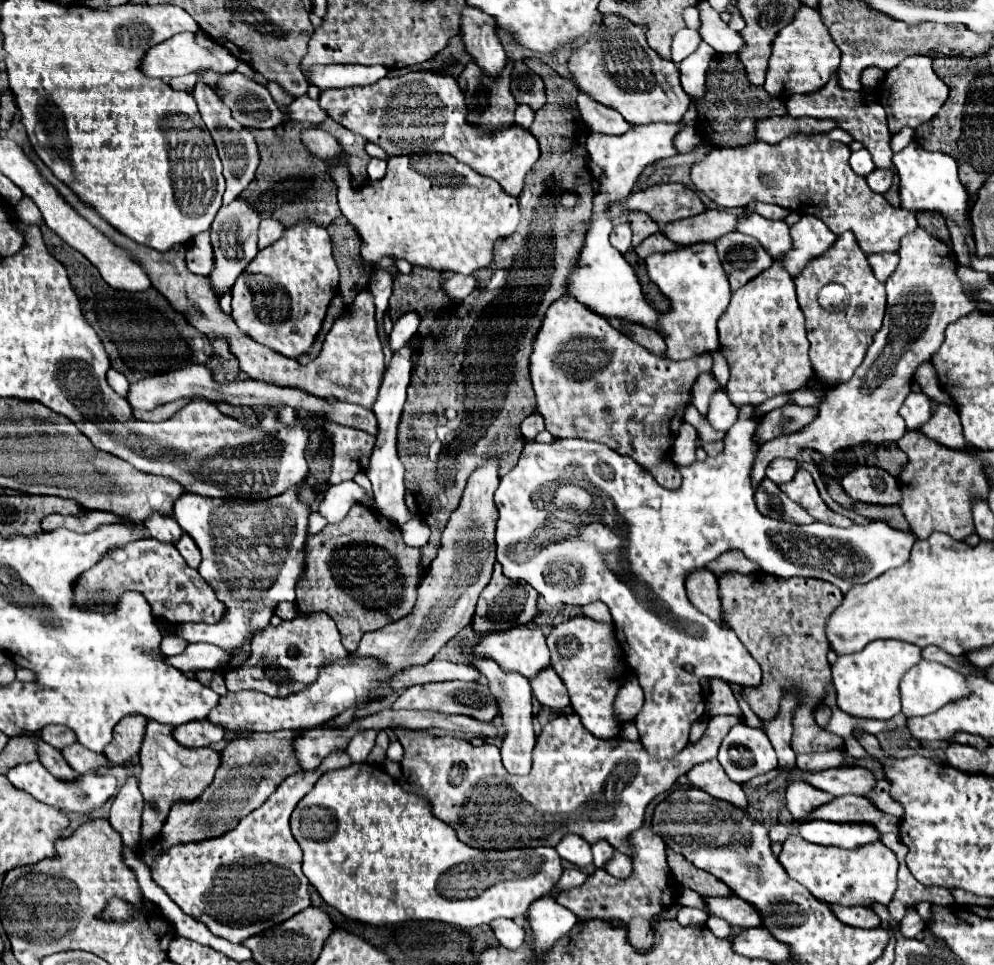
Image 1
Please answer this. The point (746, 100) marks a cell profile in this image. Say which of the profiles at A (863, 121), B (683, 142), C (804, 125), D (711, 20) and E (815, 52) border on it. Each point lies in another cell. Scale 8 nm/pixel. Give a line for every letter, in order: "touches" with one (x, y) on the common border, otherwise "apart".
A: touches (785, 106)
B: touches (696, 131)
C: touches (764, 117)
D: touches (726, 53)
E: touches (771, 94)

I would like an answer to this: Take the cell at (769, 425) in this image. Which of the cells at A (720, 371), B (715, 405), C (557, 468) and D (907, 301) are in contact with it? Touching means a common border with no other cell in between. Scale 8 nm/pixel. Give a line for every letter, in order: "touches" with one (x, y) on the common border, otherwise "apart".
A: apart
B: apart
C: touches (755, 431)
D: touches (794, 431)

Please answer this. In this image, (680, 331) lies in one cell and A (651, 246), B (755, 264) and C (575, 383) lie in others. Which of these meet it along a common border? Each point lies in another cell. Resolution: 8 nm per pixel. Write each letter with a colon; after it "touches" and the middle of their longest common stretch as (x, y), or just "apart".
A: touches (662, 252)
B: touches (722, 266)
C: touches (687, 358)

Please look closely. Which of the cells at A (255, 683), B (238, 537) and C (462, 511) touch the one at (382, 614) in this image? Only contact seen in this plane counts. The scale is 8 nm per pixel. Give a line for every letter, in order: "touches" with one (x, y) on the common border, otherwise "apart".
A: touches (334, 624)
B: touches (301, 568)
C: touches (392, 621)

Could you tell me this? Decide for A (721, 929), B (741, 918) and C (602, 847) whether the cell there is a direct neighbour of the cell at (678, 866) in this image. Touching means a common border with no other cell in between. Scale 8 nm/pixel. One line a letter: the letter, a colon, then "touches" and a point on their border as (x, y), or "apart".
A: apart
B: touches (718, 896)
C: apart

